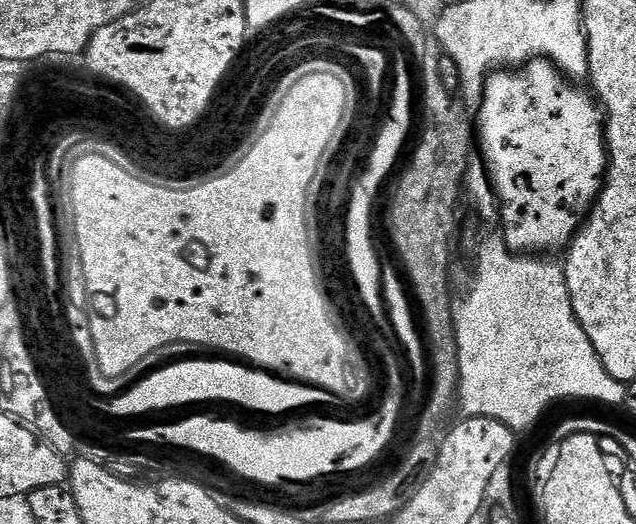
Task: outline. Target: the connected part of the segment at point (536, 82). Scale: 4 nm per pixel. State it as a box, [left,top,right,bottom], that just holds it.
[477,58,607,256]

